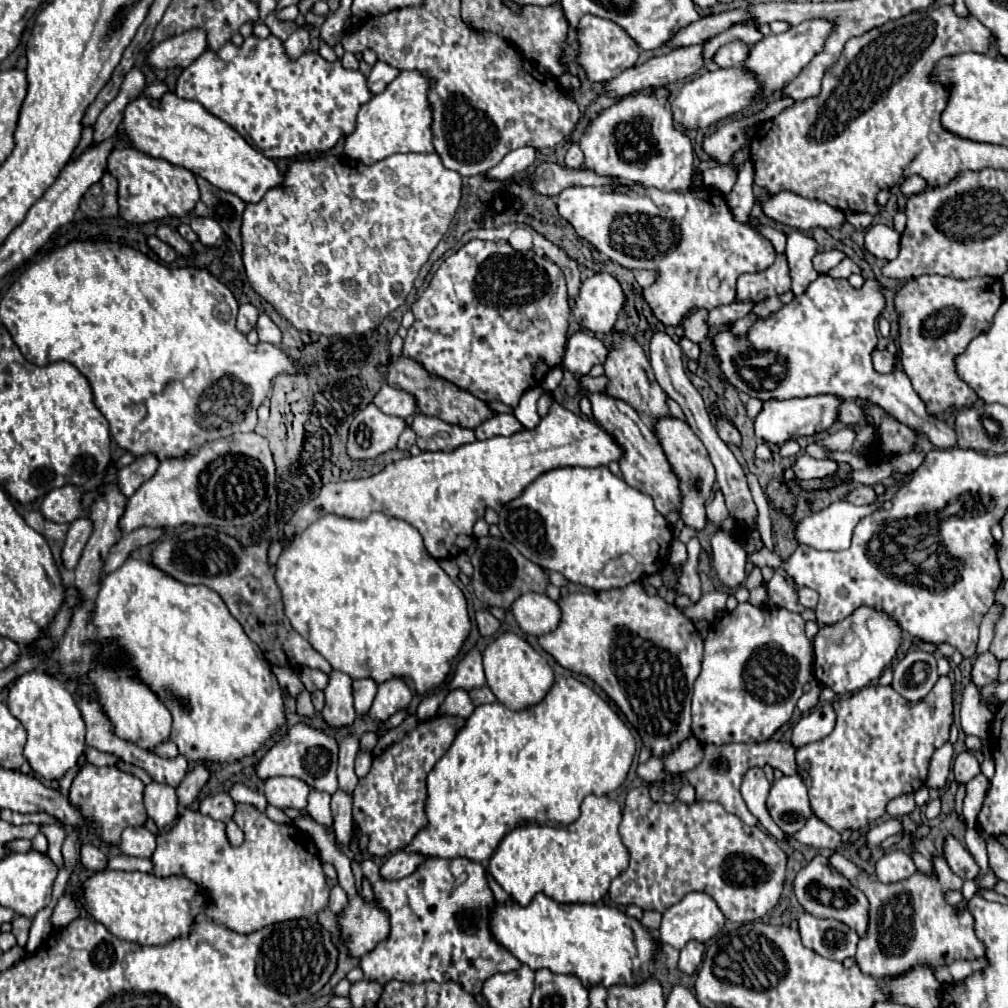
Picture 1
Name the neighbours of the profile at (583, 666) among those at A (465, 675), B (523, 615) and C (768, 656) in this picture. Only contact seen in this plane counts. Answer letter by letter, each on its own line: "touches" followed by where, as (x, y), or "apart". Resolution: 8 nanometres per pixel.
A: apart
B: touches (557, 624)
C: touches (693, 686)

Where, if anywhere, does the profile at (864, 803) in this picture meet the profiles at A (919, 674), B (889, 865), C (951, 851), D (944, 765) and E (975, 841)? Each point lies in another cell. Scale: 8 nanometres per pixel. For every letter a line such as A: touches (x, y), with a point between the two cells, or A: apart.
A: touches (908, 699)
B: apart
C: apart
D: touches (930, 759)
E: apart

